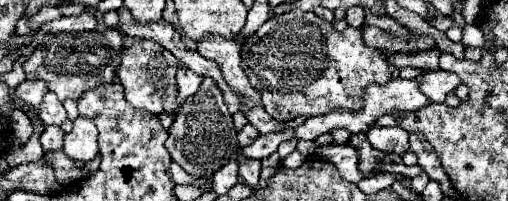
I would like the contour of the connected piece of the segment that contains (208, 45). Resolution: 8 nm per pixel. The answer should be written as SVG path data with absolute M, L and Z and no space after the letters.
M208 35L208 37L204 37L204 41L196 43L196 51L204 59L210 59L218 65L228 87L236 89L236 93L242 93L242 97L244 97L242 113L246 113L246 111L254 109L256 105L262 105L262 101L260 101L260 91L256 91L250 85L248 77L244 75L244 71L240 67L240 49L242 49L240 43L228 41L224 37L214 37L214 35Z

